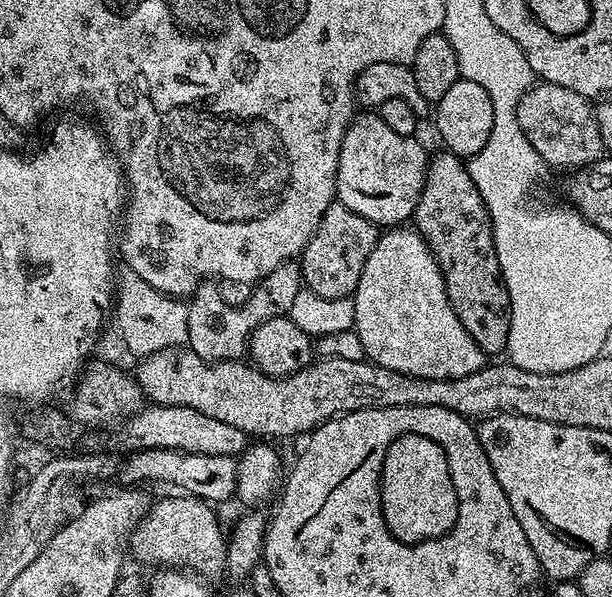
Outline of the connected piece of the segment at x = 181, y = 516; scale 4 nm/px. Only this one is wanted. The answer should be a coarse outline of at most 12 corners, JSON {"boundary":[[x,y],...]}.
{"boundary":[[173,494],[137,521],[131,556],[217,576],[227,536],[206,501]]}

